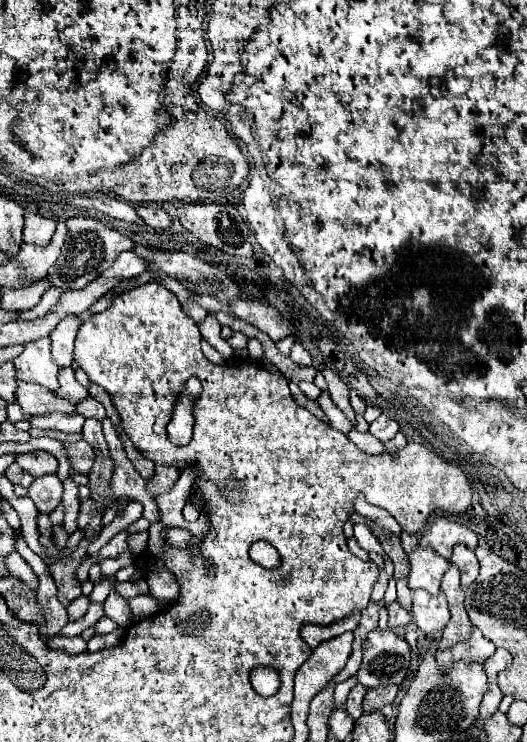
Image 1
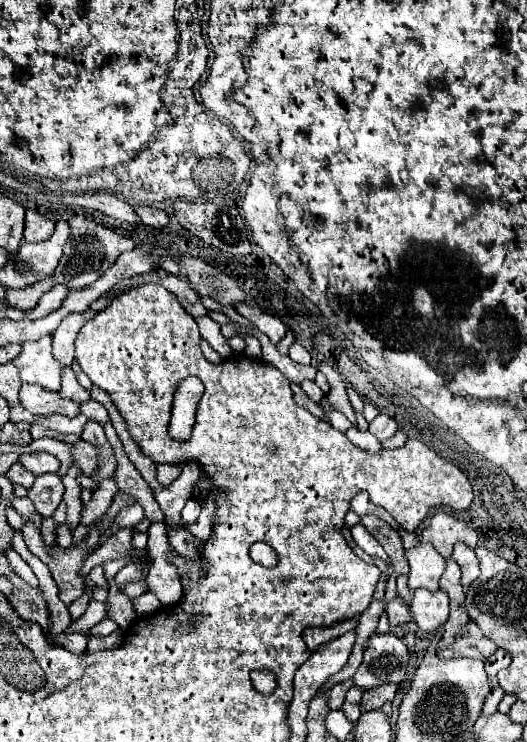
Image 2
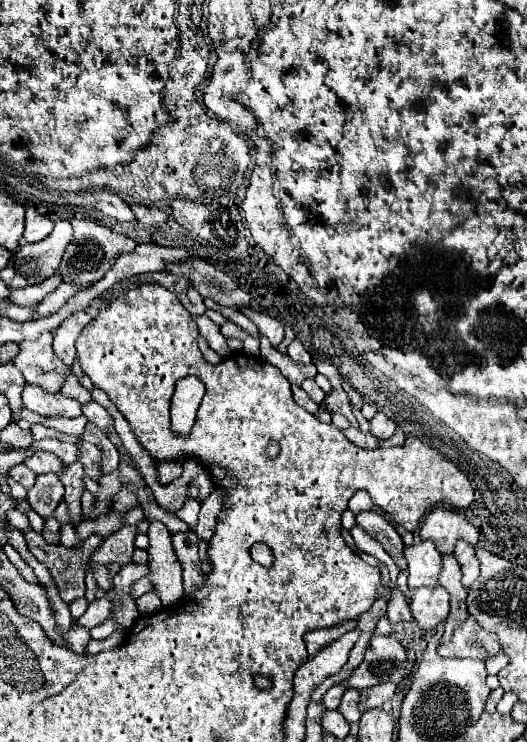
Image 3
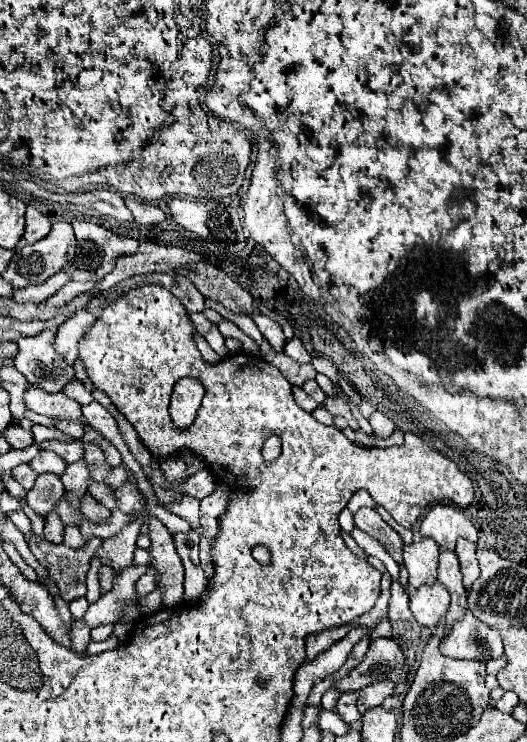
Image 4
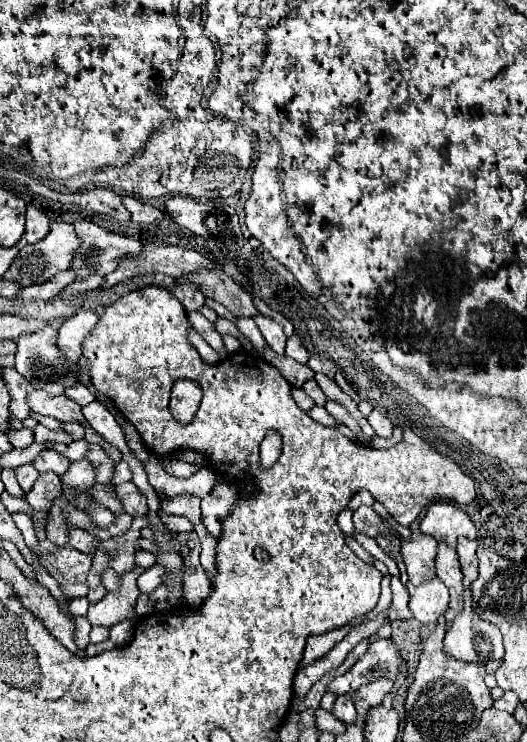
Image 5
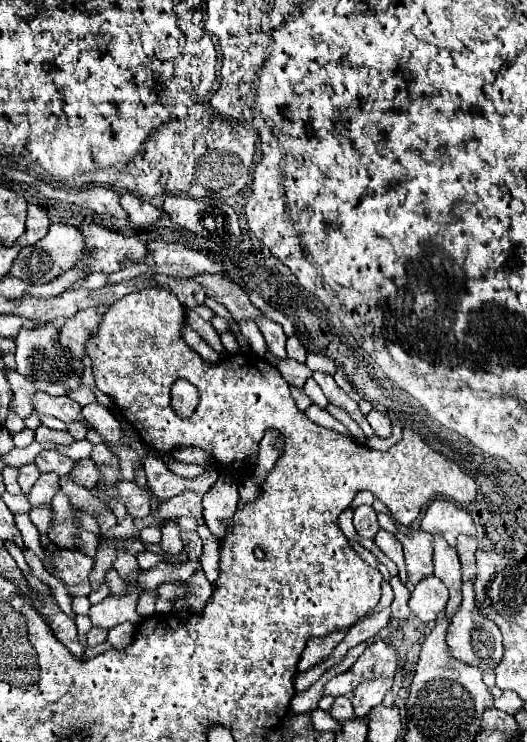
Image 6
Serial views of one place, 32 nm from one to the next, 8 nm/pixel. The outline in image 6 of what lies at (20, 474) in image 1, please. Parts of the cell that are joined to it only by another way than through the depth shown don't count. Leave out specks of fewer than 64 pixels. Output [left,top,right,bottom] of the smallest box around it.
[18,464,40,494]

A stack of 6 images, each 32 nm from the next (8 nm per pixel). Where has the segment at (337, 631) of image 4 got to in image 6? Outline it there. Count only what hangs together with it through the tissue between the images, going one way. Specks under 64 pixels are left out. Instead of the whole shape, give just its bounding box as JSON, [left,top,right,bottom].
[298,630,348,672]

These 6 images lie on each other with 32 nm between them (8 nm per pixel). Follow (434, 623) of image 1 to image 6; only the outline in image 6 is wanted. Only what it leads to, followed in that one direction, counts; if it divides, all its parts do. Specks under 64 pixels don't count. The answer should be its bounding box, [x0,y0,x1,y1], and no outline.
[410,578,448,622]

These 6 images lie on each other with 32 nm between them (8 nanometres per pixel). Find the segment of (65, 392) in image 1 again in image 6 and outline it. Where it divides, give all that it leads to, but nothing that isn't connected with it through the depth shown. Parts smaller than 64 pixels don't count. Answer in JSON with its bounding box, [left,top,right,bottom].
[68,386,96,406]

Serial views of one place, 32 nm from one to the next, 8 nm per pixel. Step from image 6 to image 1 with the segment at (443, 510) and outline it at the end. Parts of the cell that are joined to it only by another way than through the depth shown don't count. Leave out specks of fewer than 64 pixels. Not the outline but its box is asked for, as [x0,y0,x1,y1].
[420,516,478,558]

